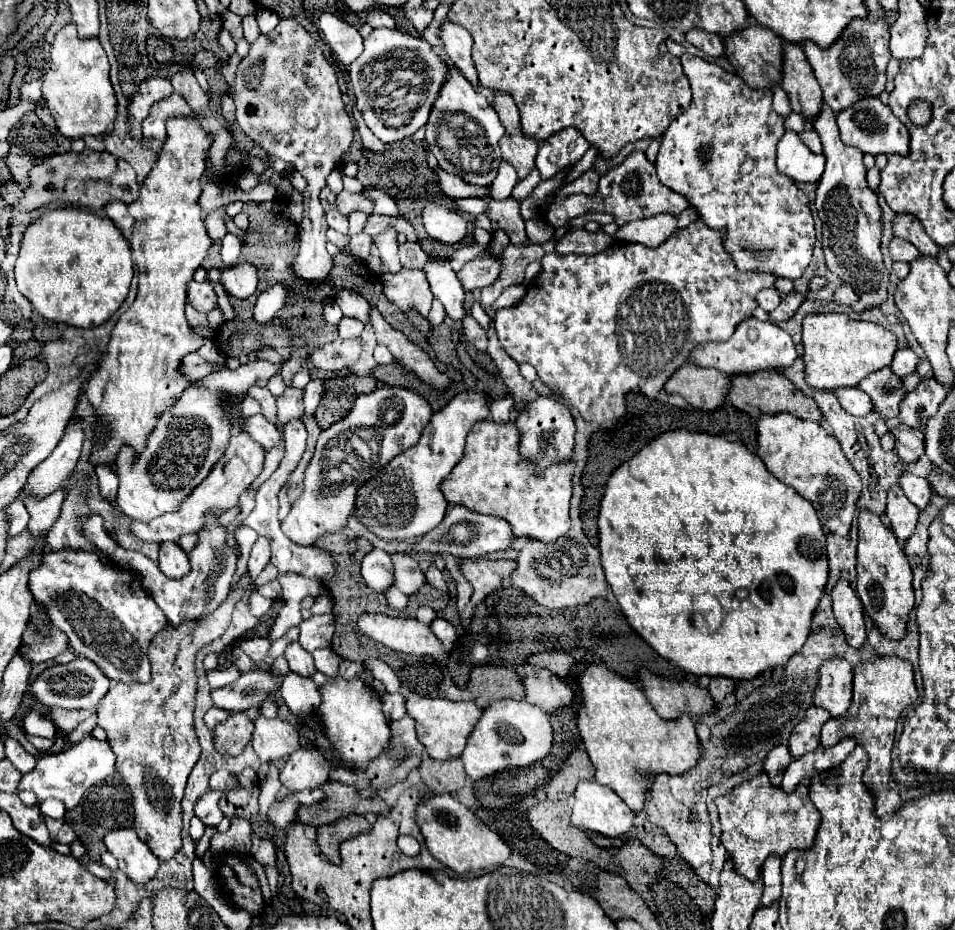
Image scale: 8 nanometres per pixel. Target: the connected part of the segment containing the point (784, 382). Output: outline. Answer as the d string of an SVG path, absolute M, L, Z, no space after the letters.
M771 370L771 372L759 372L755 376L733 376L733 390L731 390L731 396L727 396L727 400L747 412L749 416L753 418L759 418L763 414L781 414L781 412L789 412L801 420L811 420L811 422L821 422L823 420L823 414L821 410L817 408L815 400L811 400L809 396L805 396L801 390L797 390L783 374L779 374L777 370Z

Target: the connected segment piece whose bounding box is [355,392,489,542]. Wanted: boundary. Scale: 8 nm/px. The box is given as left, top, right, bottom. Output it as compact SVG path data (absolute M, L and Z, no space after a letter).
M461 392L435 412L425 426L419 442L405 452L397 454L385 468L381 468L371 480L367 480L355 498L355 518L369 528L379 540L407 540L419 538L433 530L447 512L447 502L439 484L463 458L465 436L477 420L489 416L487 398L479 392Z

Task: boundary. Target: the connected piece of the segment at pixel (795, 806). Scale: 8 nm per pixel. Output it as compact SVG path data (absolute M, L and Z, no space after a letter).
M767 774L745 780L733 788L727 796L715 798L719 822L721 822L721 844L729 852L733 870L747 880L759 878L761 866L769 856L785 856L789 850L809 850L813 846L819 812L807 796L807 782L795 792L785 794L781 788L771 786Z

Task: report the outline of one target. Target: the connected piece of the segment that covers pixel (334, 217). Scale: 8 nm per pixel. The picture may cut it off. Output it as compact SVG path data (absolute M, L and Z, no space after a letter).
M329 211L325 214L325 219L330 228L349 236L349 222L346 216L343 216L341 213L336 211Z

